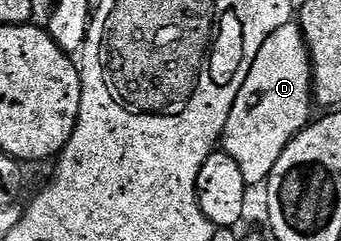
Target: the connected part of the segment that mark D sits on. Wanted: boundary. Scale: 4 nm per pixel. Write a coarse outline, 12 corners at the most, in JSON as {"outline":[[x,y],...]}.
{"outline":[[280,27],[226,124],[224,149],[261,186],[306,128],[312,62]]}

